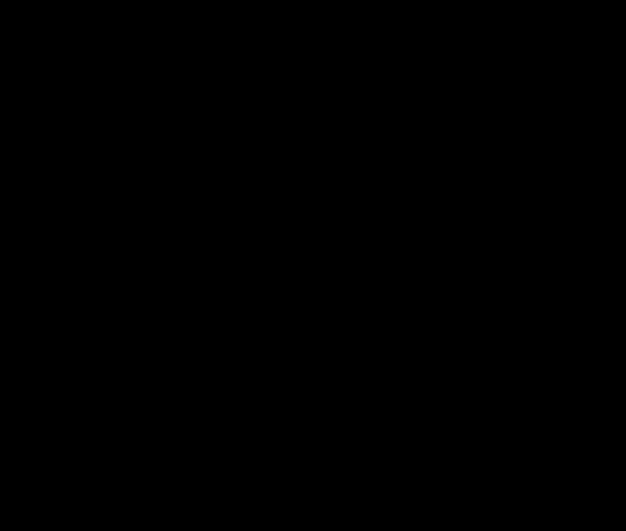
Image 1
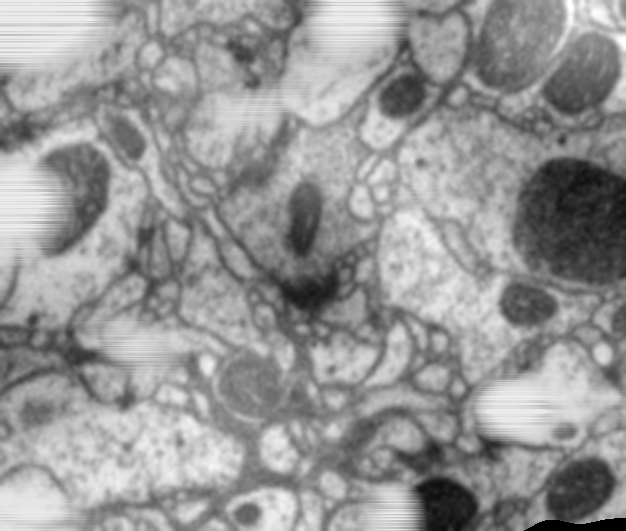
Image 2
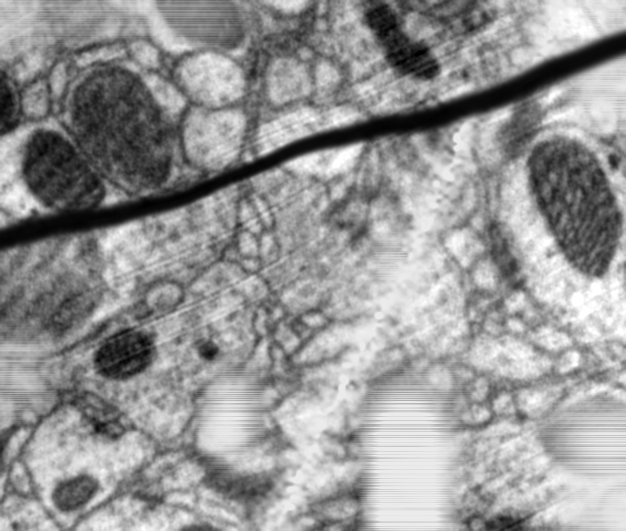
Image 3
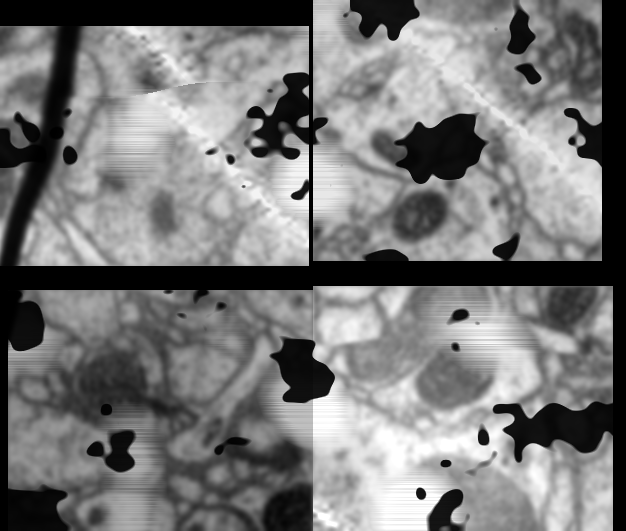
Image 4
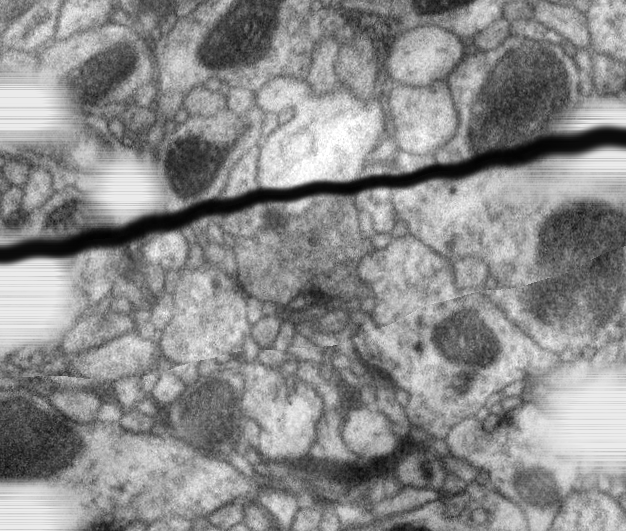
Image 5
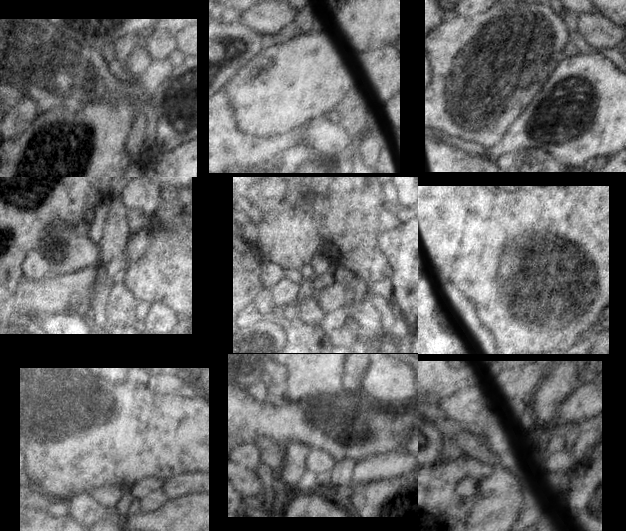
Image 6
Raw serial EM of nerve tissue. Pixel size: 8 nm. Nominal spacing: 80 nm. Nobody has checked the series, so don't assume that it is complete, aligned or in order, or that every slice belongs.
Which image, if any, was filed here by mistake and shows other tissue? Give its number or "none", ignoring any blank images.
none

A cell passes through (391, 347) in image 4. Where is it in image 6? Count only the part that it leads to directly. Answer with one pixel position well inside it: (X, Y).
(488, 66)

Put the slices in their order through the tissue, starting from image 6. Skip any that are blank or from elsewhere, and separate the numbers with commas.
6, 5, 3, 4, 2

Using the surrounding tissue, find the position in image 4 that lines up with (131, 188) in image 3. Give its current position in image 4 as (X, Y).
(383, 382)

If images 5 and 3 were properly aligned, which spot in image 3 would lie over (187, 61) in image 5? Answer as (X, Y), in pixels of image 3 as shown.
(458, 83)

